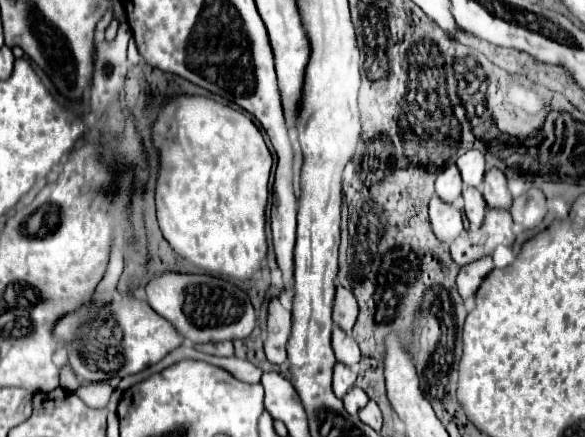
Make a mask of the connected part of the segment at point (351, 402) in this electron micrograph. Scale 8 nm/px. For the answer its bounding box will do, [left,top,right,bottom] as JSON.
[343,387,369,415]

